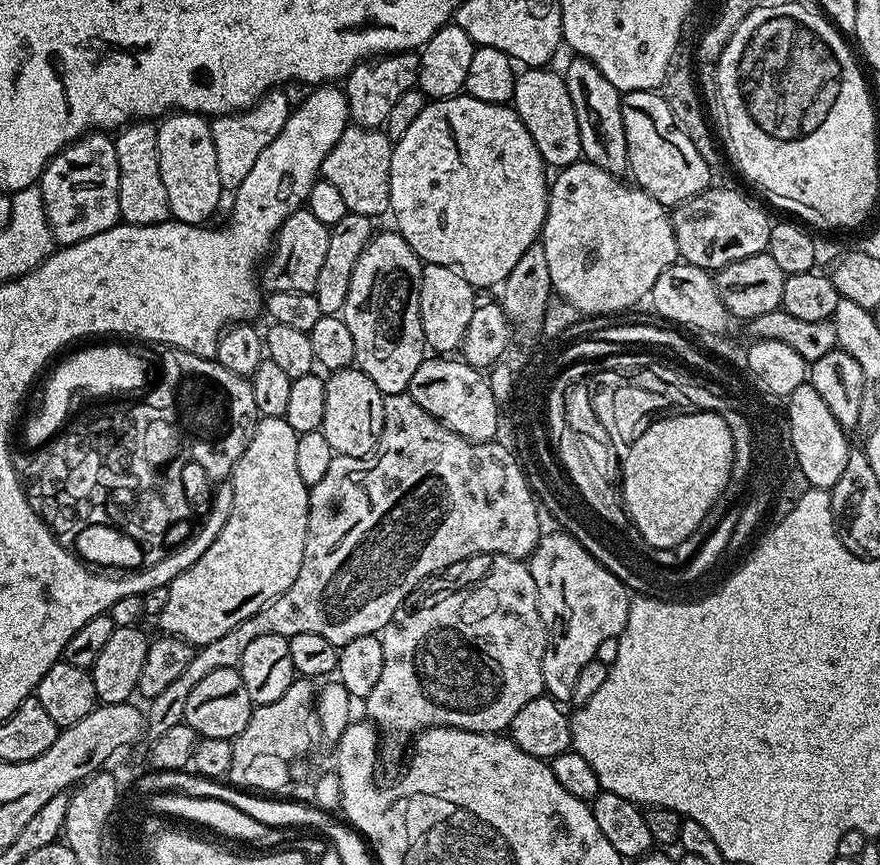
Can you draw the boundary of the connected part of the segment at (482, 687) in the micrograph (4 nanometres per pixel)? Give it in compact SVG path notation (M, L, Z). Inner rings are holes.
M497 556L491 561L488 573L473 588L448 592L433 604L424 604L413 612L401 610L379 633L382 646L382 674L377 685L363 701L369 721L383 737L382 752L396 764L405 759L404 739L415 737L425 728L471 729L484 712L483 731L499 733L500 723L521 708L527 700L541 695L546 688L544 646L546 633L536 606L536 587L528 565L514 556Z

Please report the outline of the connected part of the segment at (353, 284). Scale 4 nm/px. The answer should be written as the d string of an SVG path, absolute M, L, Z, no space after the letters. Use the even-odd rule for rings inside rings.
M377 231L361 250L347 277L349 288L344 296L342 315L350 329L350 338L354 338L354 364L384 396L407 393L414 370L426 357L420 297L414 275L421 267L420 257L399 232Z

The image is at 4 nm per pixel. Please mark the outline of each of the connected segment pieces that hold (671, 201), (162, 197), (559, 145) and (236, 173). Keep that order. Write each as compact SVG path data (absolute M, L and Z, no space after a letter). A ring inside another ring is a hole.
M634 106L623 109L625 130L628 136L628 169L635 187L650 194L660 204L675 206L696 196L713 183L713 169L704 161L702 154L694 150L694 142L682 138L680 150L674 141L664 138L656 129L653 118Z
M137 120L125 124L115 133L118 170L120 171L120 218L125 224L150 226L163 224L171 217L170 201L166 198L166 186L162 183L162 170L158 170L158 146L155 123Z
M541 66L521 71L516 77L510 104L526 126L530 138L534 138L534 146L538 146L538 154L542 154L545 165L552 167L553 164L553 169L559 170L577 163L582 155L578 121L564 85L564 77L559 71L547 72L548 70L547 67Z
M273 90L251 108L245 108L243 112L230 112L227 116L217 116L211 121L218 178L226 190L242 186L242 181L246 179L246 174L250 174L254 162L258 162L262 150L266 150L266 146L270 146L270 142L282 134L282 126L286 126L289 119L287 94L284 90Z

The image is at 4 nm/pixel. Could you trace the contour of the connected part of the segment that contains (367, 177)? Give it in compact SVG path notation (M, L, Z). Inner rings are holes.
M349 126L326 154L320 166L320 176L342 194L349 212L379 218L390 208L390 158L393 151L393 141L384 130Z

